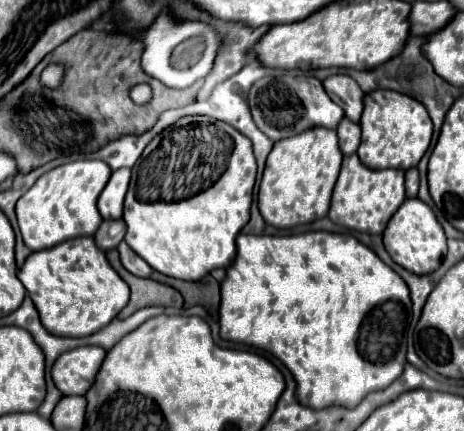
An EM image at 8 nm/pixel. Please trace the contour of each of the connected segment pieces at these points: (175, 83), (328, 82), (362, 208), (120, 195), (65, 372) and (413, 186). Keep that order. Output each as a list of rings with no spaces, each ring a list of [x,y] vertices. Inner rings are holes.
[[[160,14],[156,18],[156,22],[140,36],[140,40],[144,42],[144,54],[142,54],[142,68],[146,74],[150,74],[152,78],[158,78],[162,84],[170,86],[170,88],[188,88],[192,86],[198,78],[204,78],[210,68],[212,68],[212,62],[214,62],[214,56],[216,56],[216,48],[220,46],[220,38],[214,34],[212,28],[200,24],[200,22],[184,22],[184,24],[176,24],[168,14]],[[190,38],[202,38],[204,40],[204,52],[202,52],[202,58],[190,66],[190,68],[184,68],[184,70],[178,70],[170,64],[170,56],[174,52],[174,48]]]
[[[346,74],[328,76],[324,80],[324,90],[328,92],[328,96],[332,96],[332,100],[336,100],[344,108],[344,116],[348,120],[352,120],[352,122],[360,120],[364,92],[360,90],[360,86],[356,84],[354,78],[350,78]]]
[[[356,154],[346,156],[342,162],[342,170],[338,182],[334,186],[334,194],[330,200],[328,218],[334,224],[340,224],[350,230],[382,234],[392,214],[404,202],[404,172],[402,170],[370,170],[366,168]]]
[[[120,168],[120,170],[112,172],[106,188],[102,190],[102,194],[98,198],[98,210],[100,210],[104,220],[122,218],[128,182],[130,182],[130,170],[128,168]]]
[[[84,346],[64,352],[64,356],[60,356],[52,366],[52,380],[56,388],[66,396],[84,396],[92,386],[92,380],[96,380],[96,372],[100,370],[104,356],[106,350],[100,346]]]
[[[408,168],[406,170],[406,196],[414,198],[418,192],[418,170],[416,168]]]

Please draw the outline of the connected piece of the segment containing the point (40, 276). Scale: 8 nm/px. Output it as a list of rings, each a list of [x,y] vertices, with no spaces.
[[[92,236],[72,238],[48,250],[32,252],[18,272],[20,282],[28,290],[44,328],[56,336],[90,336],[108,326],[128,304],[130,288],[96,248]]]

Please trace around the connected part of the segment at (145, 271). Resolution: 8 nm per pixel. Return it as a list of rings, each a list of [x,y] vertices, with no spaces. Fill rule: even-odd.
[[[120,242],[118,252],[120,252],[120,260],[128,272],[132,272],[134,276],[140,276],[140,278],[150,278],[152,268],[126,242]]]

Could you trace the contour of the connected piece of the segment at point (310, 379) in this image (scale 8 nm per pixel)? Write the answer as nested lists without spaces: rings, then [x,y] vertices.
[[[304,232],[294,236],[254,236],[254,234],[240,234],[236,238],[236,260],[226,270],[226,278],[220,284],[222,288],[222,304],[220,304],[220,336],[224,340],[232,342],[244,342],[250,346],[264,348],[278,356],[286,368],[294,374],[298,390],[296,396],[300,404],[310,408],[326,408],[330,404],[342,404],[342,406],[356,406],[368,392],[384,390],[388,384],[392,384],[404,370],[406,364],[406,344],[404,344],[404,326],[406,318],[410,318],[410,292],[404,280],[388,266],[384,264],[374,250],[370,250],[366,244],[356,240],[350,234],[338,234],[338,232]]]

